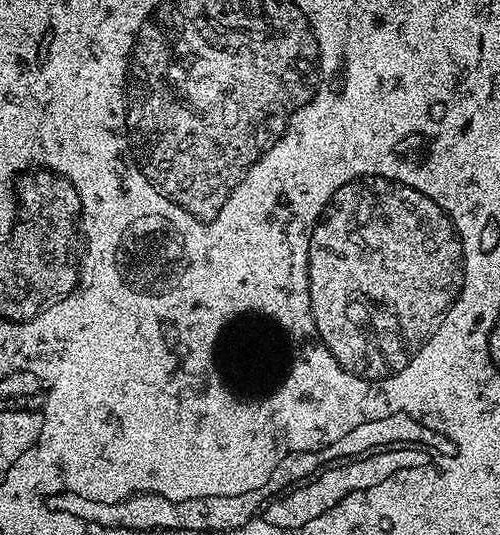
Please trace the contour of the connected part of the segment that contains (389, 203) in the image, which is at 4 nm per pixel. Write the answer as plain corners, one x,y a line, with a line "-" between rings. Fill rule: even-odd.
360,172
349,176
347,182
337,184
329,196
325,196
325,204
317,208
317,216
313,216
313,224
309,224
310,241
306,243
306,274
313,278
313,294
307,298
311,313
313,330
324,352
329,352
329,358
338,363
340,372
345,376
363,381
386,381
396,379
413,365
413,359
421,355
429,341
435,342
435,334
439,334
445,319
461,305
461,292
467,287
469,280
469,252
467,241
461,237
459,223
455,222
454,214
444,207
444,203
436,197
429,196
428,192
421,192
416,185
399,182
398,176
385,176
375,172

